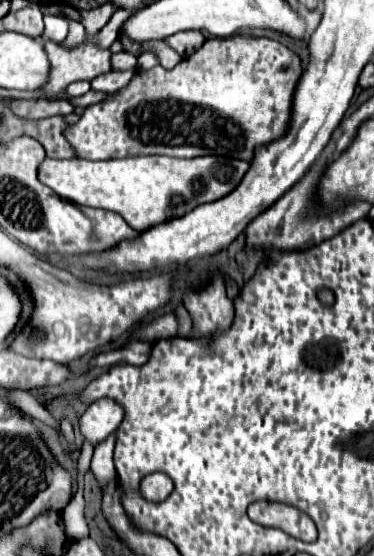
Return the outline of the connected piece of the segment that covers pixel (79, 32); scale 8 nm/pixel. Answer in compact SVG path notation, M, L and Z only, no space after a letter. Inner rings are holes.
M72 21L70 33L68 33L68 37L66 37L66 41L62 45L78 45L82 39L84 39L84 27L78 21Z

